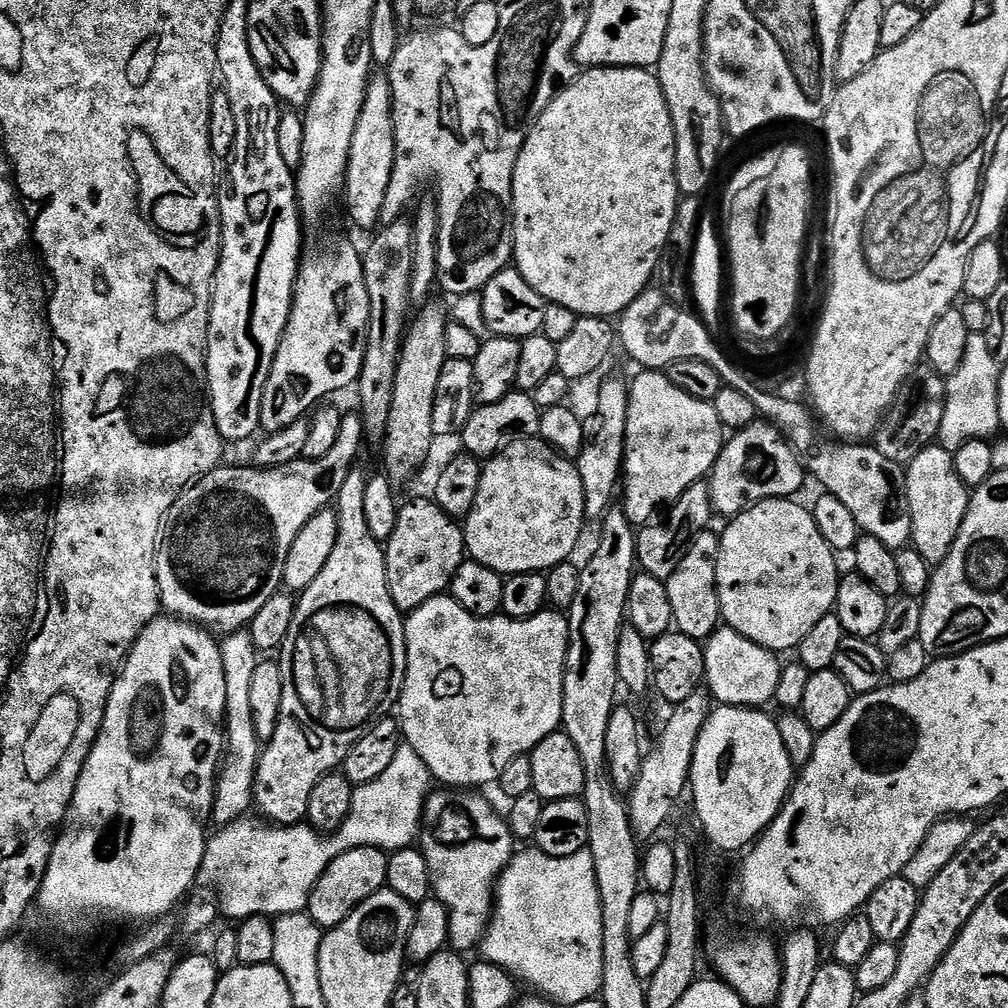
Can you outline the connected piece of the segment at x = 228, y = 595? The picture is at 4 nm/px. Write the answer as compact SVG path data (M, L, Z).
M345 413L340 419L338 437L334 442L329 453L324 454L322 458L316 460L298 459L294 463L287 463L286 466L276 468L258 468L247 466L248 468L236 468L234 466L227 468L221 466L201 480L197 480L191 487L179 496L174 502L174 506L168 512L164 519L164 527L160 538L160 547L156 550L156 577L160 587L160 603L165 613L171 614L181 620L187 620L190 624L198 624L201 628L213 634L229 634L237 632L240 629L247 629L251 625L254 614L270 602L270 598L278 591L281 591L284 583L284 567L286 566L286 555L290 554L290 546L301 532L302 528L322 509L329 507L334 501L337 493L342 488L342 483L346 480L346 475L357 463L356 456L360 450L361 444L364 444L364 426L361 417L357 414Z

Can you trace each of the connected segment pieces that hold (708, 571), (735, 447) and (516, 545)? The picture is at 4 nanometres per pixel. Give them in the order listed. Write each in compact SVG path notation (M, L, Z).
M712 530L697 532L692 537L692 543L683 549L678 562L678 570L674 570L674 574L670 574L670 578L666 582L675 631L701 642L707 641L707 636L722 624L720 599L716 585L719 545L720 537L715 531L713 533Z
M757 422L733 431L727 437L726 443L720 449L720 456L712 467L710 479L707 481L712 499L712 511L717 517L731 518L737 516L745 508L756 504L760 500L783 500L795 497L796 491L804 484L806 468L800 465L798 457L792 453L793 445L781 437L781 431L769 422Z
M521 438L491 457L483 470L478 498L474 498L474 506L462 524L467 555L505 578L527 572L547 573L549 568L565 563L575 550L586 523L582 478L575 463L539 438Z

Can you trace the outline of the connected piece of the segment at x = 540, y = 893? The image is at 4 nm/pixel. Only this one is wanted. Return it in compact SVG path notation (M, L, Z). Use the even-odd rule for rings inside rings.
M586 850L566 858L531 851L517 851L501 872L494 889L494 907L478 952L487 963L505 968L521 981L524 979L549 1001L574 1006L599 997L602 906L594 878L594 858Z

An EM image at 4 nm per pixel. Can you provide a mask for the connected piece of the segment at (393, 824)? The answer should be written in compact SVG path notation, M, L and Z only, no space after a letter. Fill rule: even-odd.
M401 743L398 754L394 754L394 759L383 774L378 774L374 782L359 785L354 792L354 803L350 806L349 814L354 814L352 822L346 822L346 826L341 826L344 834L344 840L365 840L370 848L382 848L385 850L395 850L398 848L411 848L414 841L419 837L422 831L422 817L424 806L430 795L430 789L434 781L428 773L428 767L414 754L414 750L409 744Z

